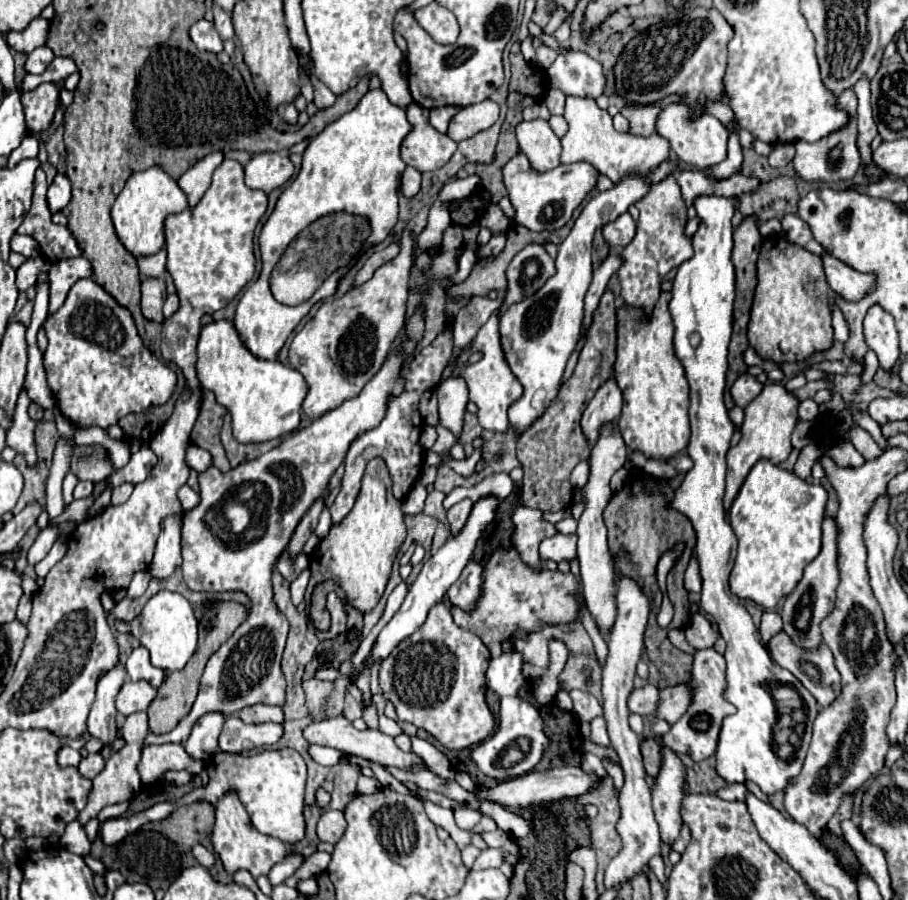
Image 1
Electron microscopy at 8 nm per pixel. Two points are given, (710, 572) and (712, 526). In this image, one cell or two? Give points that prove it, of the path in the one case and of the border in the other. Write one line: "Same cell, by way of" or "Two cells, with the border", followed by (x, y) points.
Same cell, by way of (718, 552)

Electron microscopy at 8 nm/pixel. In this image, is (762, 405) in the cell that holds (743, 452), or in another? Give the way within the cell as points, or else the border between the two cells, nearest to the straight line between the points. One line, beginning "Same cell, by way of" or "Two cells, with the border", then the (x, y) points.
Same cell, by way of (749, 427)

